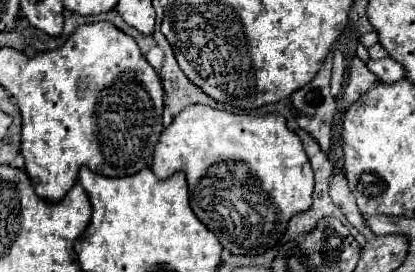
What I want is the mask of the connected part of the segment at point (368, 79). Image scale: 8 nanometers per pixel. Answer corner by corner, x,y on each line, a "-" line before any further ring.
358,57
352,59
352,67
350,67
350,79
348,85
344,89
344,101
348,105
352,105
354,101
358,101
358,97
362,97
374,83
378,83
378,77
366,67
366,63
362,63

